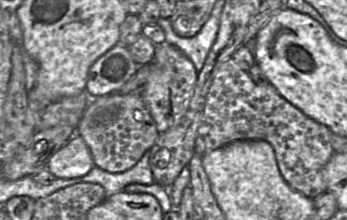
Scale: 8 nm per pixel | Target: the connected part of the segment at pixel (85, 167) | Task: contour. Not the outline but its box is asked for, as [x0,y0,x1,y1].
[47,132,94,179]

